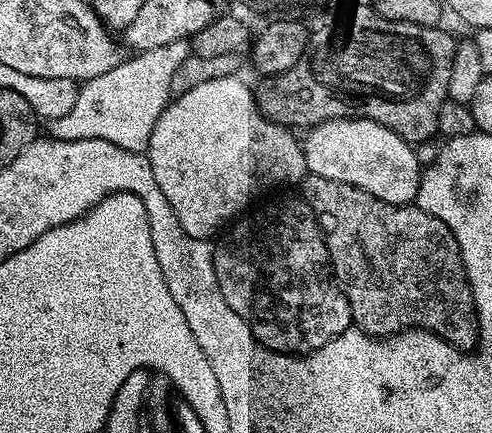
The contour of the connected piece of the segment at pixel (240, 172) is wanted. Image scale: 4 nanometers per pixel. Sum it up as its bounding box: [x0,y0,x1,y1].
[148,74,307,241]

